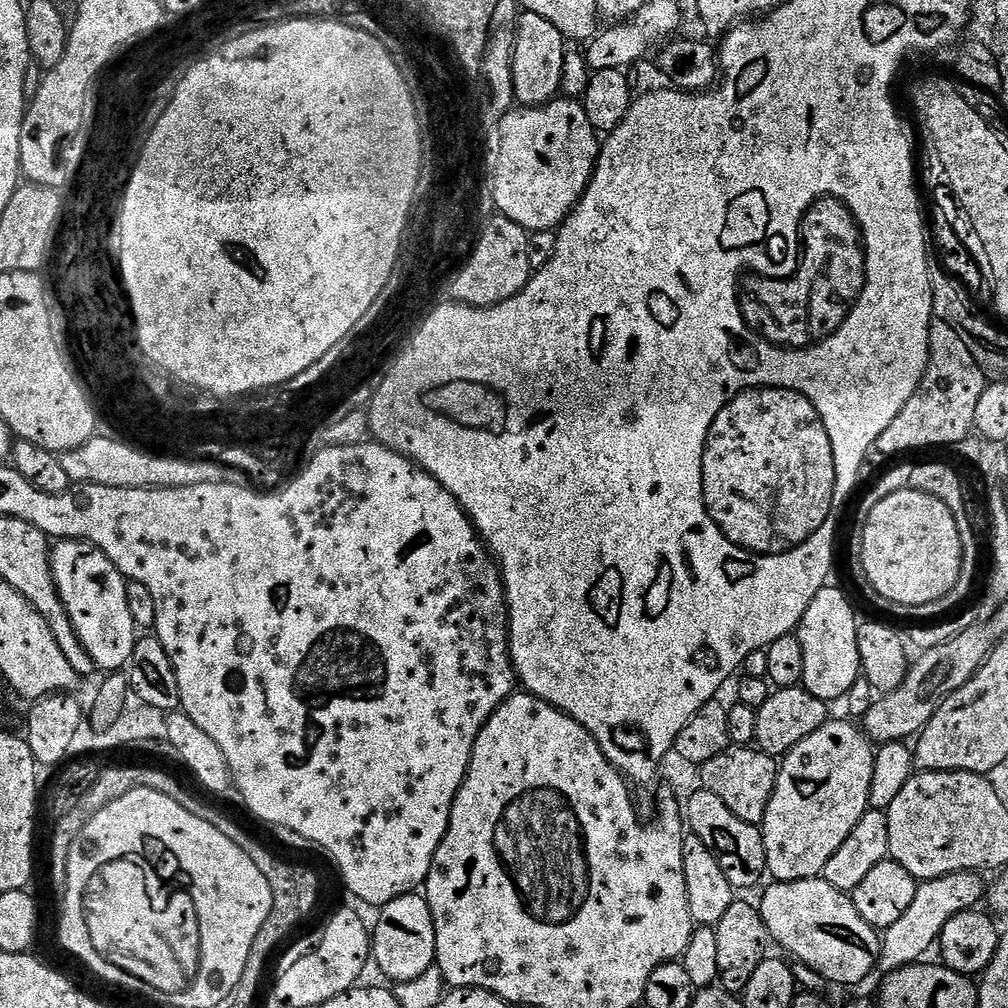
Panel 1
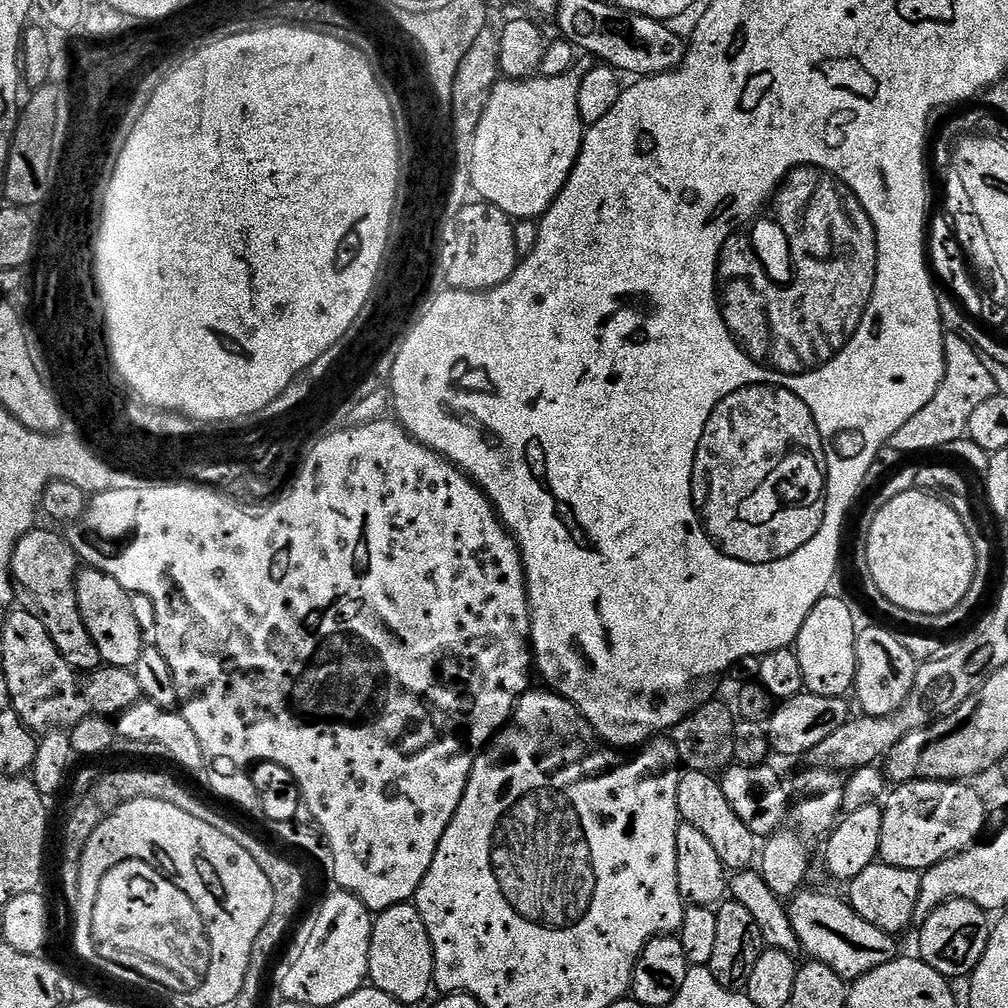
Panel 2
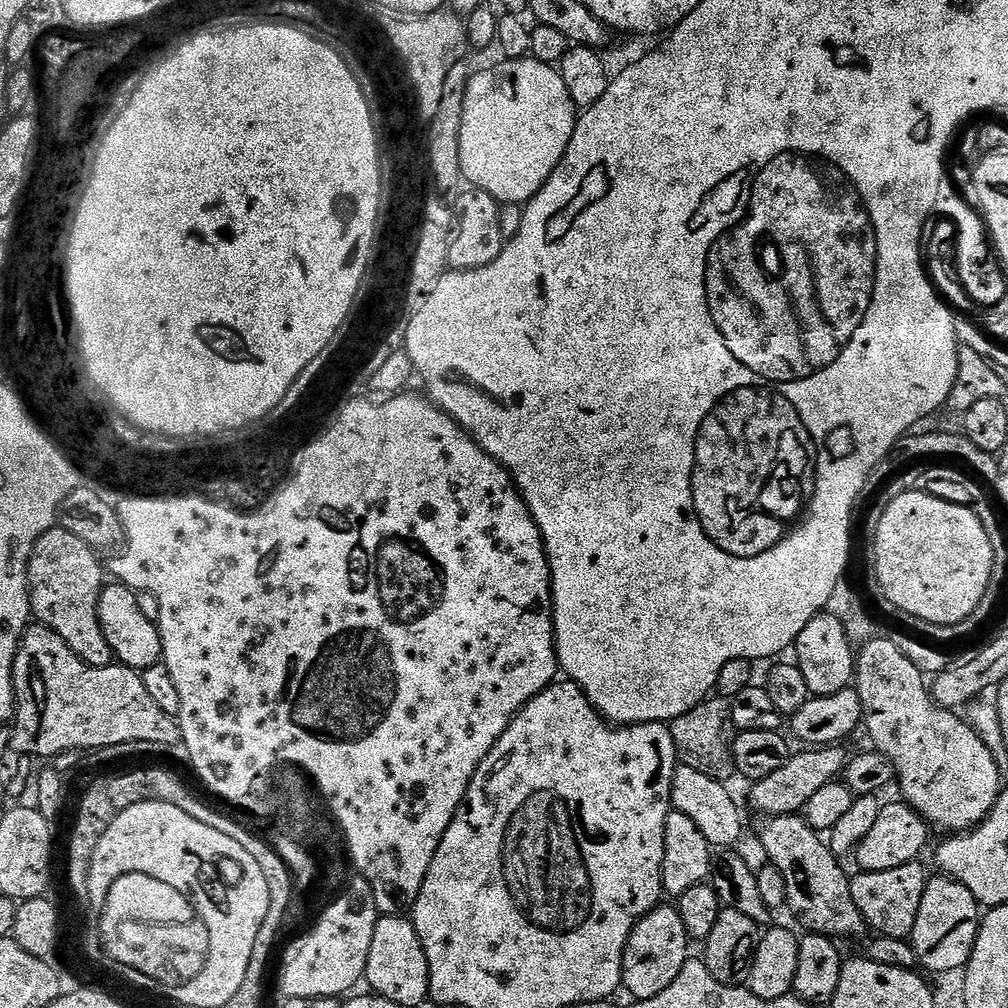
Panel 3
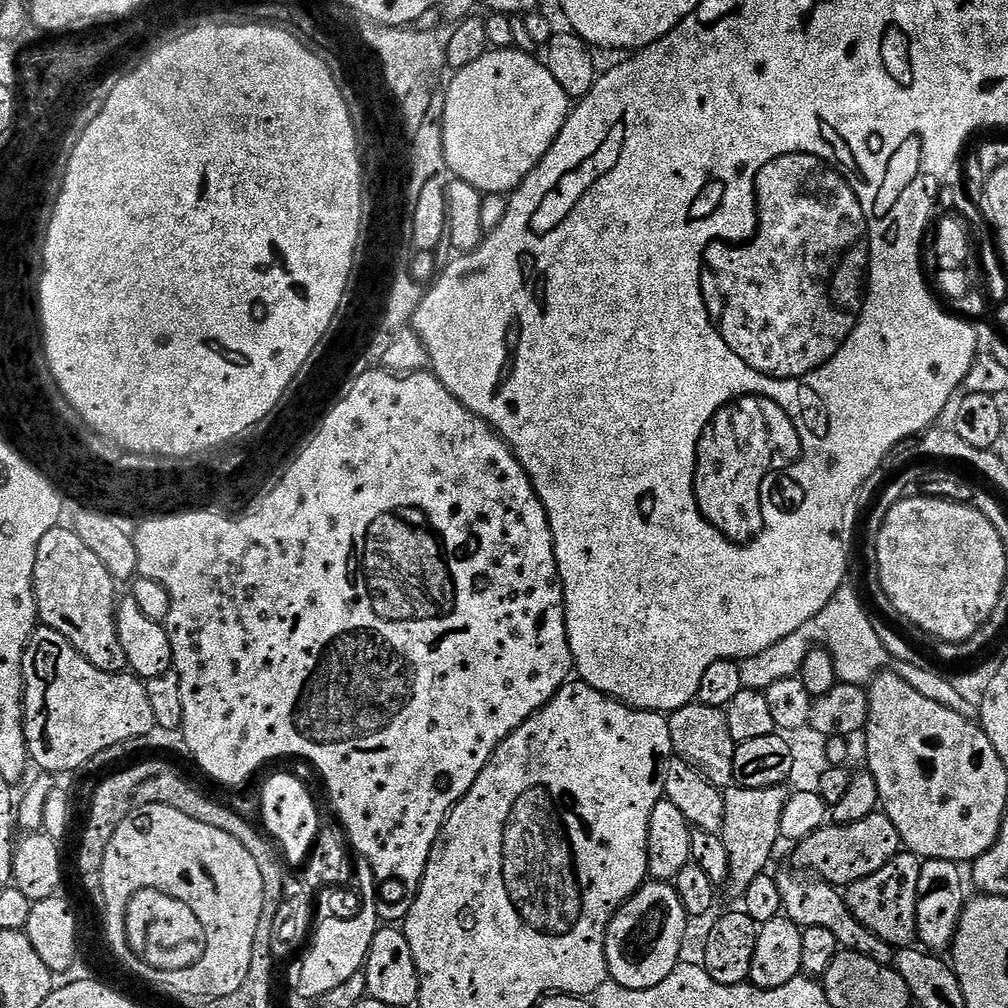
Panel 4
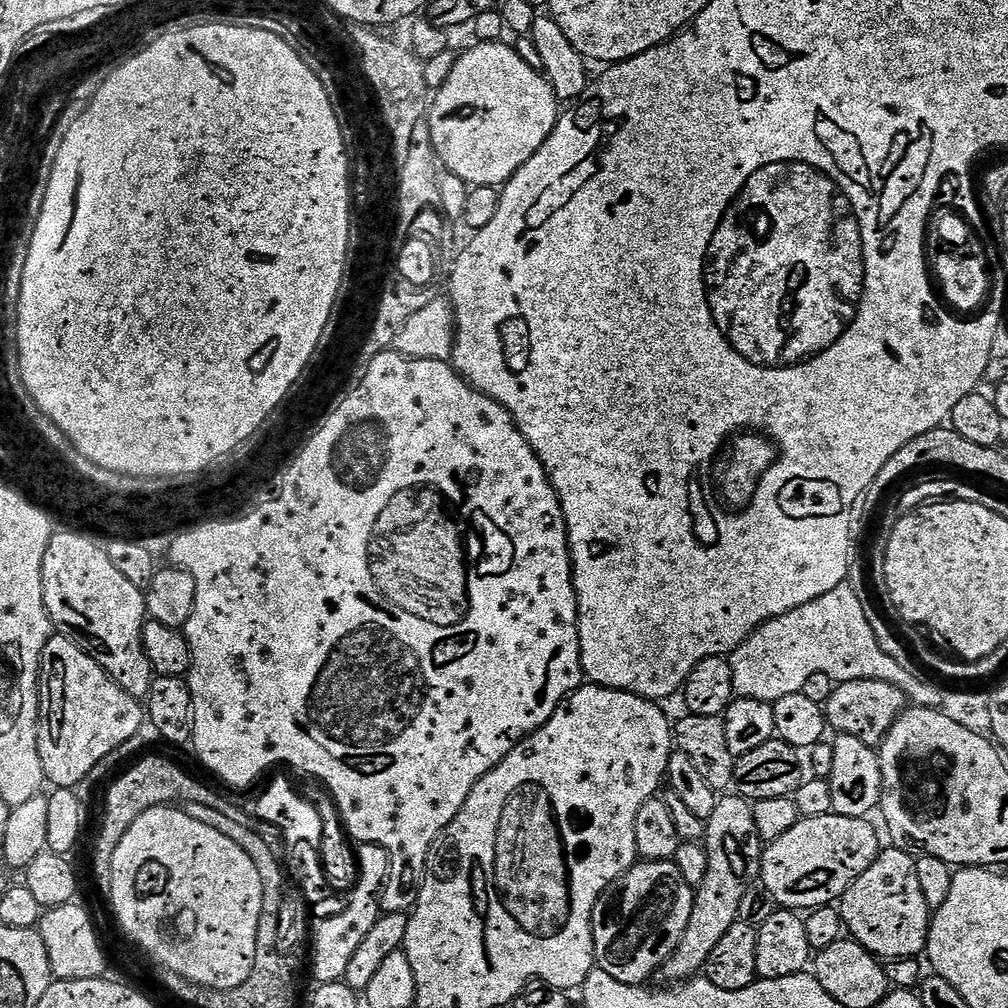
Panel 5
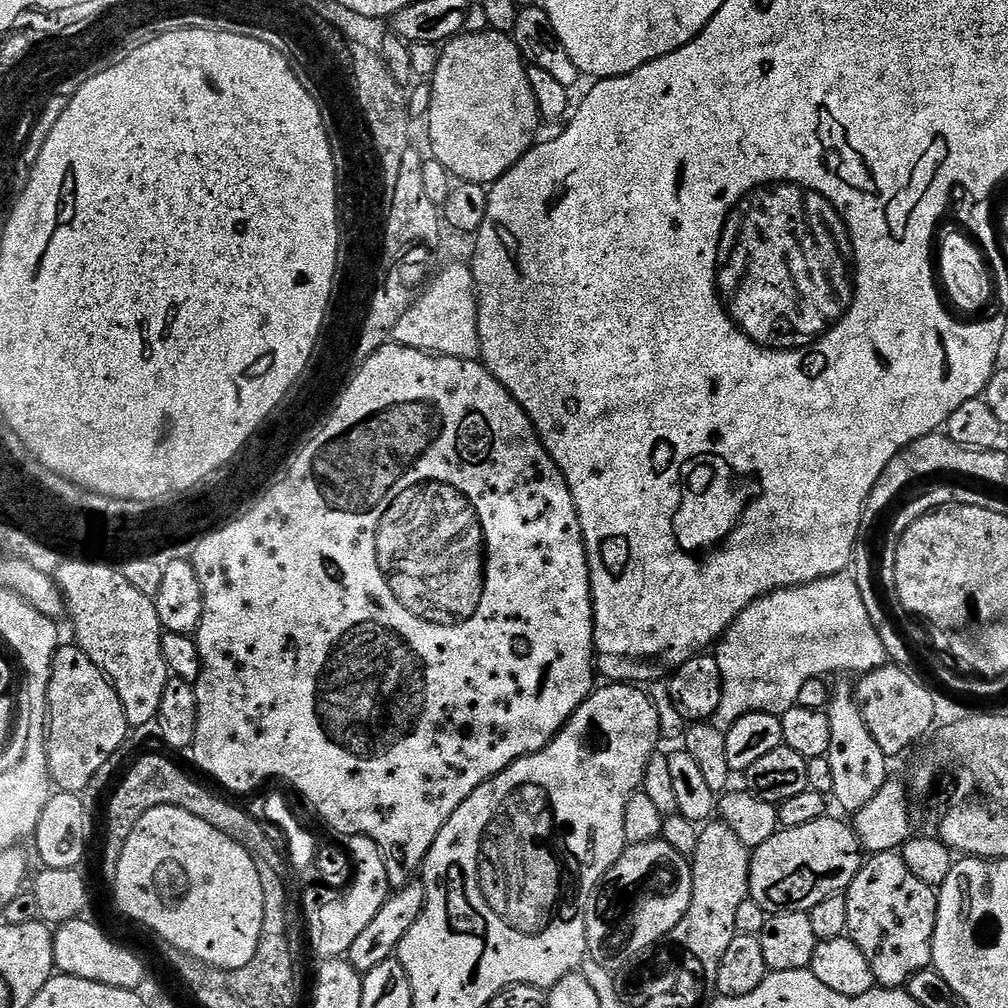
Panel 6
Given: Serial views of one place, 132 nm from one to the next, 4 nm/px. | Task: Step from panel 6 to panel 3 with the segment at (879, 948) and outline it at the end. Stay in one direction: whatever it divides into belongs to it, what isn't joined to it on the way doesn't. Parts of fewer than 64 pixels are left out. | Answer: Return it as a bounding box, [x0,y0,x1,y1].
[850,862,930,941]

